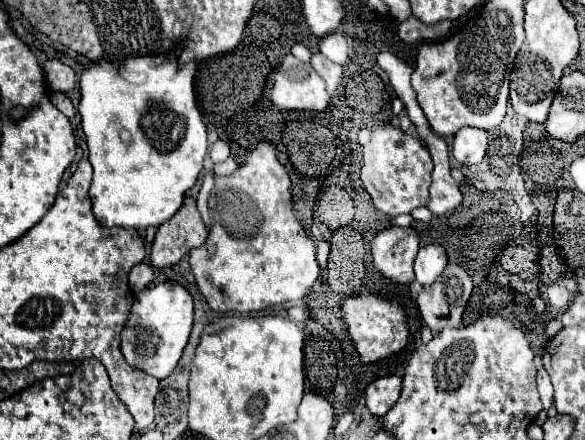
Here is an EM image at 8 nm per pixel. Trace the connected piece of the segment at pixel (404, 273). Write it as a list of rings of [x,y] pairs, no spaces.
[[[391,226],[379,232],[373,240],[373,264],[393,282],[409,284],[415,280],[413,260],[419,250],[417,230]]]

